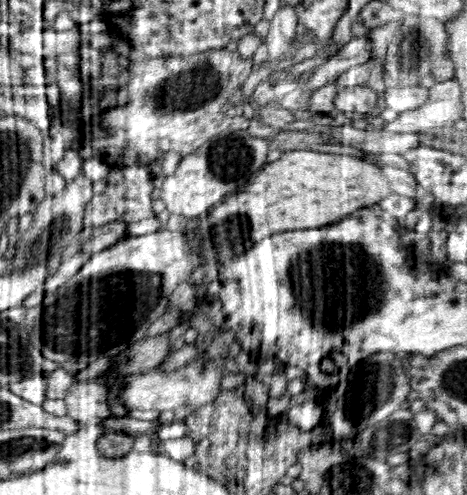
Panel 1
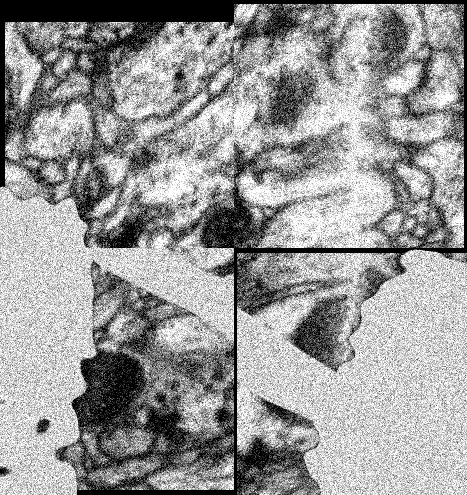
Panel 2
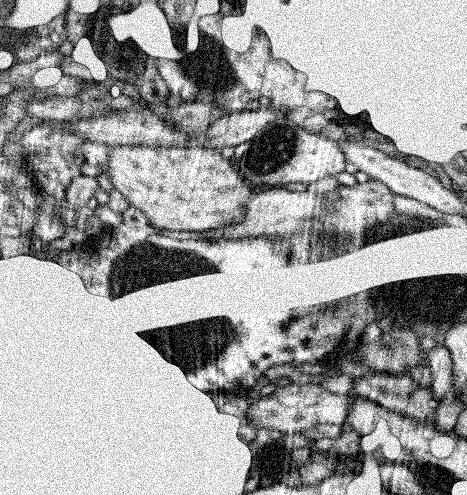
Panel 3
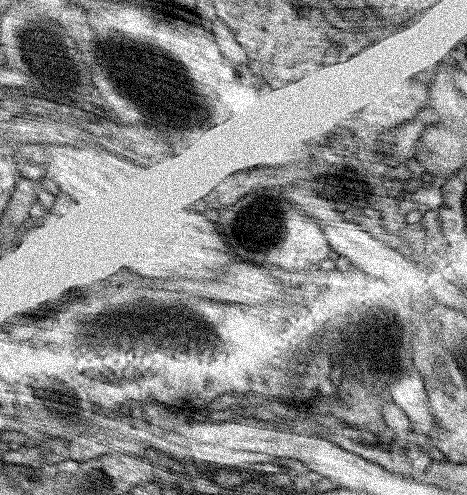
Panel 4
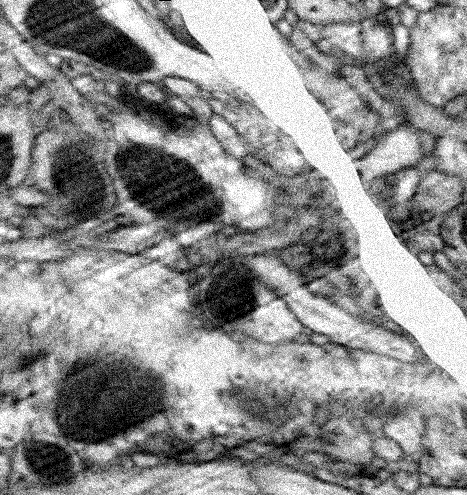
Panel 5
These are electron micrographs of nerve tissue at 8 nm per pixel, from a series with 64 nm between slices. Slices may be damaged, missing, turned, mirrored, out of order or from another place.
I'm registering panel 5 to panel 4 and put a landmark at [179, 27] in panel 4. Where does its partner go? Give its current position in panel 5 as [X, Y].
[182, 134]

